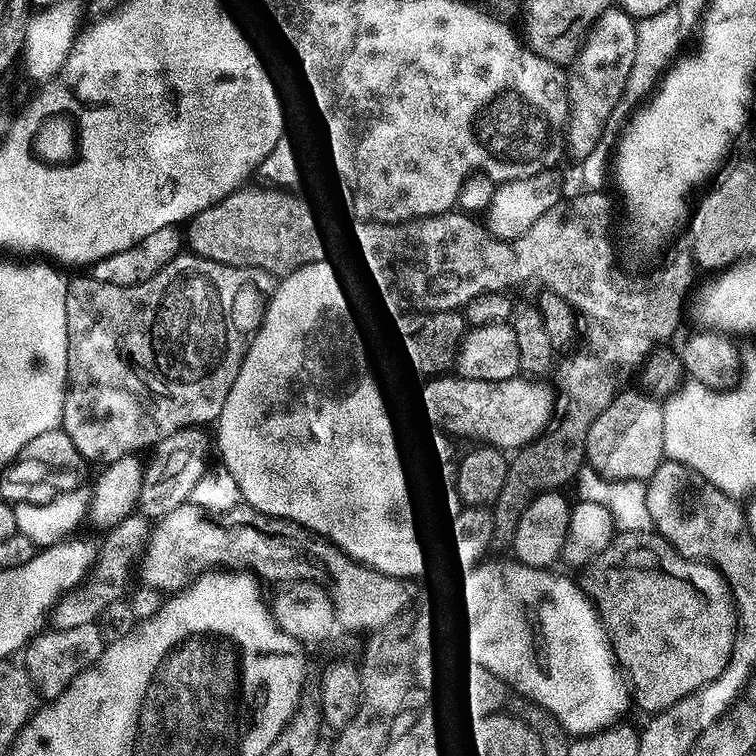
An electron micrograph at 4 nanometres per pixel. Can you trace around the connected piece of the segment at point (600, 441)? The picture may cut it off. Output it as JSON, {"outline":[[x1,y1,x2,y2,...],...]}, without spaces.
{"outline":[[617,391,610,404,588,426,586,460,601,476,611,480,647,482,664,463,665,405,659,404,655,395,647,395]]}

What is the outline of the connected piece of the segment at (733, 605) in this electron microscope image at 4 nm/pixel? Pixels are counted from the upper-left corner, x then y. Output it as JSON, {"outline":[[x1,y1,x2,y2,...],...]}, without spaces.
{"outline":[[628,530,620,535,613,539,612,545,603,554,596,557,594,564,595,567,600,567,600,572,604,575,604,584,608,587,609,594,612,595,612,604,620,611,620,616,624,619,625,626,628,627,628,648,632,651,628,660,632,663,632,672,636,675,637,686,640,687,640,700,644,703,644,708,648,714,655,714,674,706,674,702,694,694,699,688,705,688,707,684,714,682,728,669,733,661,734,649,738,643,738,604,734,599,732,585,720,573,719,568,713,568,703,559,684,556,681,552,676,551,672,543,665,540,659,532,655,530]]}

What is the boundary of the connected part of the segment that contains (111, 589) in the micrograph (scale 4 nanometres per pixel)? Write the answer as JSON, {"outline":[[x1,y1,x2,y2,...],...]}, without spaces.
{"outline":[[129,518,118,522,107,533,108,536,96,548,96,559,92,561,87,575,76,585,75,588,65,592,50,609,51,627,58,630,74,630,74,626,86,626,96,624,100,615,115,600,125,595,128,582,128,570,137,561,148,539,150,524,144,518]]}

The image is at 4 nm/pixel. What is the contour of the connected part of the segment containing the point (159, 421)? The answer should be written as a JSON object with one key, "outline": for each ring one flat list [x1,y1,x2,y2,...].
{"outline":[[184,254,173,260,172,263,167,264,162,270,158,270,158,274,154,274,154,278,146,278,146,282,138,282,138,286,123,288,122,286,110,286,109,284,89,282,89,284,73,283,71,287,69,287,68,293,66,294,64,314,66,320,66,334,68,335,68,376,64,389,64,405,62,406,62,412,60,414,59,427,68,435,70,442,74,442,74,446,78,450,80,457,85,461,104,460,100,462,111,462,113,460,121,460,127,456,135,456,143,453,143,448,145,448,145,450,155,448,158,442,162,442,162,438,170,438,170,434,178,434,189,428,200,428,201,426,205,426,204,424,211,425,213,421,215,421,216,417,220,414,222,402,226,400,226,394,230,390,230,386,236,377,236,372,240,369,240,362,244,358,244,350,248,347,256,329,260,326,260,320,264,316,264,306,266,303,265,293,260,293,259,286,248,276,251,275,243,268,229,268,226,264,216,264,213,260,203,260,200,256,195,254]]}

